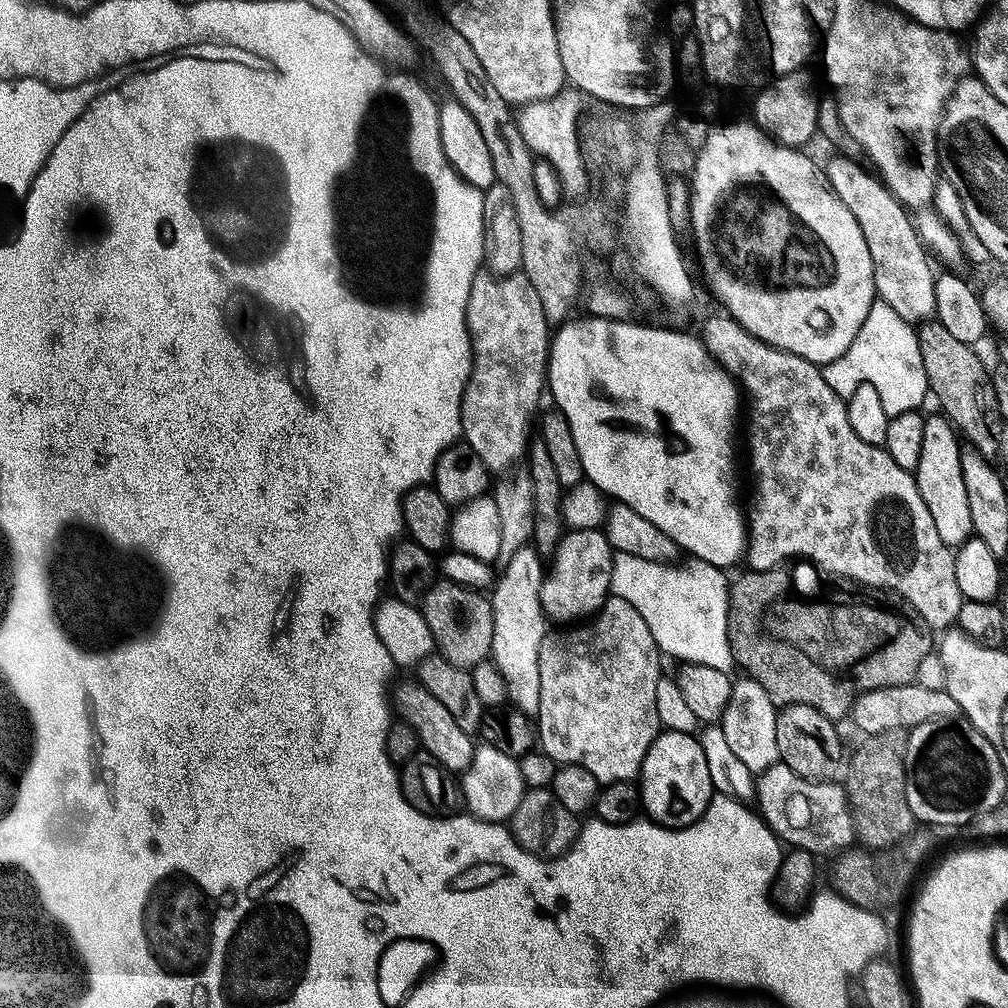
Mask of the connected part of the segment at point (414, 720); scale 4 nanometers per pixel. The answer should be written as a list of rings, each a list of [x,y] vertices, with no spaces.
[[[409,678],[398,684],[399,682],[392,690],[392,705],[397,717],[413,728],[418,736],[421,749],[424,752],[426,750],[439,767],[449,773],[450,771],[456,774],[463,773],[474,759],[476,744],[475,741],[472,742],[473,737],[458,726],[450,710],[447,710],[438,698],[421,686],[419,681]]]

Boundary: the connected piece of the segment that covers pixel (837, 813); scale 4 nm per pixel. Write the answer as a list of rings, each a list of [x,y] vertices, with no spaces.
[[[777,762],[755,777],[754,804],[758,809],[760,819],[767,824],[771,832],[793,849],[811,852],[820,858],[828,855],[831,857],[833,854],[851,849],[856,840],[852,807],[848,804],[848,794],[843,783],[807,780],[794,774],[794,770],[790,770],[790,766]]]

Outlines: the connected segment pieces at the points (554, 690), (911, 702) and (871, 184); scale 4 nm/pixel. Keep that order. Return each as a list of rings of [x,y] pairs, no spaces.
[[[609,594],[599,612],[587,622],[565,628],[568,628],[565,632],[545,631],[538,650],[540,701],[534,723],[538,729],[539,751],[545,752],[557,765],[577,764],[590,770],[602,786],[635,781],[642,770],[646,750],[650,750],[662,731],[656,706],[662,653],[654,642],[654,634],[650,634],[650,626],[646,626],[642,614],[626,598],[615,594]]]
[[[913,682],[902,686],[886,686],[875,688],[869,692],[862,692],[852,704],[850,721],[864,736],[873,736],[882,730],[895,728],[914,729],[922,726],[922,722],[931,720],[956,720],[961,715],[958,702],[950,698],[944,689],[930,690],[925,686]]]
[[[836,156],[826,164],[828,185],[842,206],[854,214],[862,230],[862,238],[866,238],[870,262],[874,262],[874,286],[878,299],[886,302],[898,318],[916,326],[936,315],[934,271],[928,261],[930,252],[924,247],[909,209],[900,203],[879,175],[865,168],[848,156]]]

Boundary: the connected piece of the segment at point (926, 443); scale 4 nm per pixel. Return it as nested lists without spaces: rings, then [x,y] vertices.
[[[943,414],[928,416],[922,430],[922,454],[914,473],[918,494],[934,518],[934,526],[942,537],[942,542],[953,550],[973,539],[974,533],[970,522],[970,502],[966,499],[966,482],[962,482],[962,462],[960,453],[962,442],[951,420]]]

